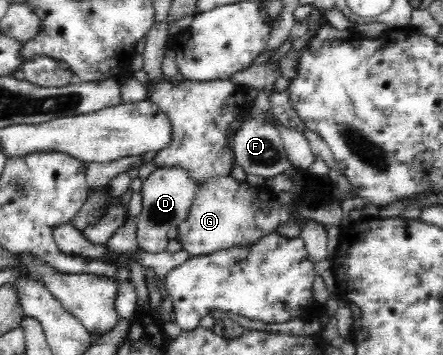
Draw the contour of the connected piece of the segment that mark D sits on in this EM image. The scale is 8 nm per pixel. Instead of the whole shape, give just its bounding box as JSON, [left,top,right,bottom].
[136,167,196,254]

